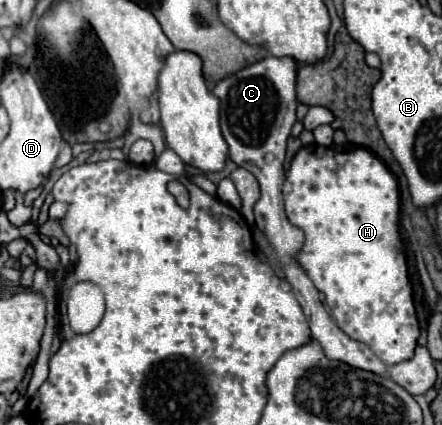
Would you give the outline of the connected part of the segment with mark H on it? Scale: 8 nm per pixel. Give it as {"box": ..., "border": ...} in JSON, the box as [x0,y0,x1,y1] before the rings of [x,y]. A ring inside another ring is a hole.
{"box":[282,144,420,366],"border":[[[320,144],[302,146],[290,162],[282,192],[290,224],[298,226],[306,236],[304,246],[298,252],[298,262],[314,282],[316,290],[326,296],[330,314],[340,330],[350,338],[364,342],[388,366],[412,358],[418,346],[420,328],[406,258],[398,238],[398,184],[384,162],[364,148],[336,152]]]}

